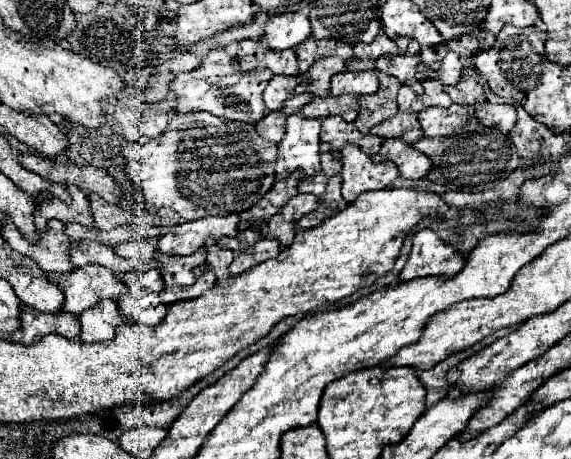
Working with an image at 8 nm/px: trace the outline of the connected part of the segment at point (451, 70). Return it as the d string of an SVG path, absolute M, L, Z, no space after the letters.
M453 51L447 53L439 71L431 71L423 63L419 65L419 81L439 79L439 81L443 81L443 85L457 85L461 81L461 75L463 75L463 65L461 65L461 59Z

